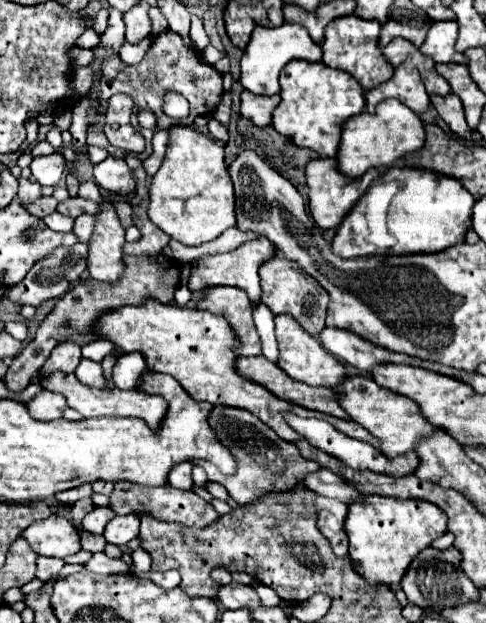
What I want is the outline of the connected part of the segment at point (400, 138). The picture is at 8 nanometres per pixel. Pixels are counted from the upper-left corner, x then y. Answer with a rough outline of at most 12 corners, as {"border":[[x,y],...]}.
{"border":[[397,99],[349,117],[337,169],[361,177],[425,143],[423,121]]}

